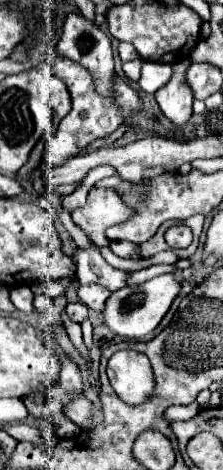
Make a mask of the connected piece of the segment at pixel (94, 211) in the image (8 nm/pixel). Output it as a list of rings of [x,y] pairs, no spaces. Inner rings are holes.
[[[91,189],[85,207],[77,209],[73,213],[73,221],[85,229],[85,233],[91,237],[91,241],[97,247],[109,245],[109,239],[105,237],[105,229],[127,221],[135,213],[133,207],[129,207],[123,199],[119,199],[117,191],[113,189]]]

